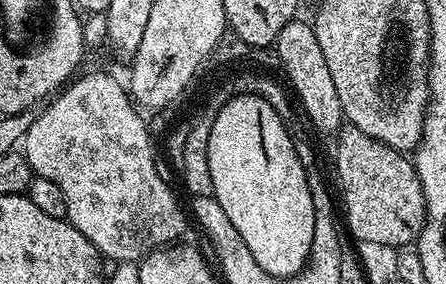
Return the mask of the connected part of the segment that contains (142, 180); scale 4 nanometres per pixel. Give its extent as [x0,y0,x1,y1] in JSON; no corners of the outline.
[22,73,184,263]

